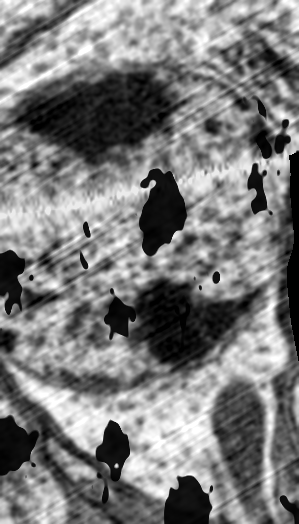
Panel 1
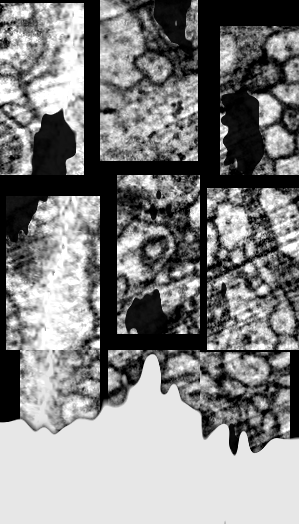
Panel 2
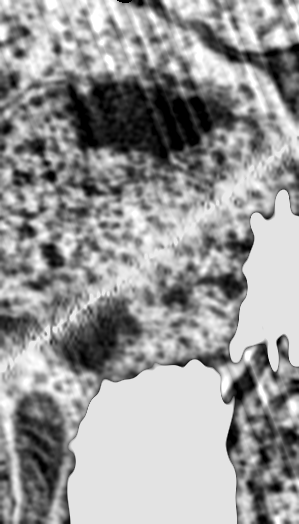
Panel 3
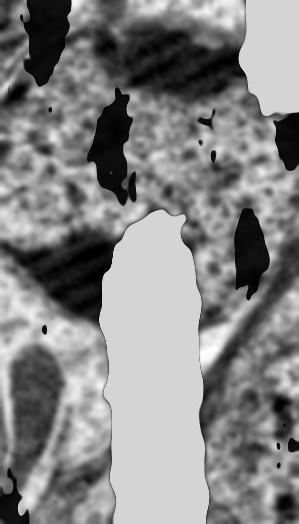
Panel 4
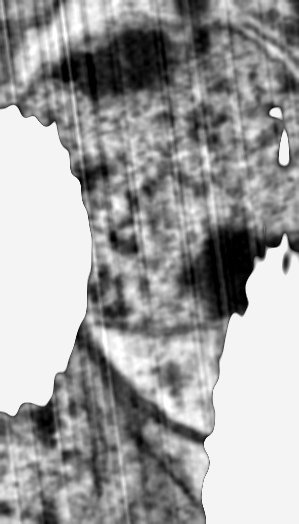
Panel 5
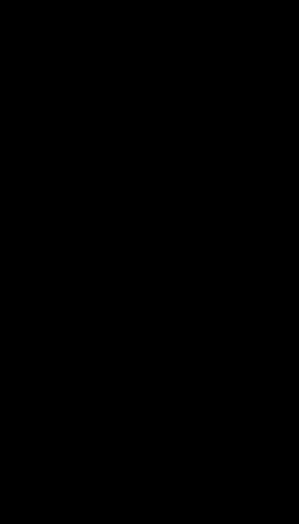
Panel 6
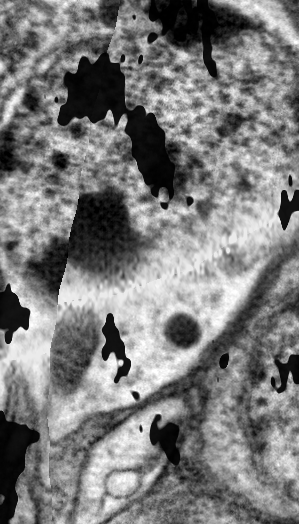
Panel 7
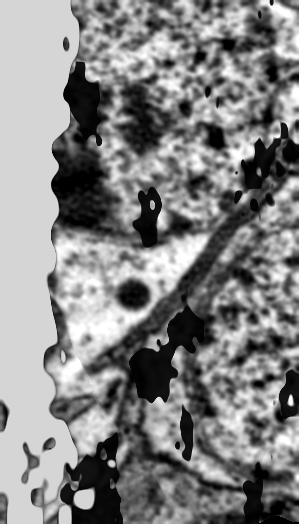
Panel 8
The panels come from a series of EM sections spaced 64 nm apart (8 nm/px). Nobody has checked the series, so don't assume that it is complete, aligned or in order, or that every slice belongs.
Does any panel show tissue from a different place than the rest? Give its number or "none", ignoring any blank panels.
2

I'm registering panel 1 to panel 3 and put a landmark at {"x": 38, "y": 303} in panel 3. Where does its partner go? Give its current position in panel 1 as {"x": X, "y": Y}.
{"x": 207, "y": 287}

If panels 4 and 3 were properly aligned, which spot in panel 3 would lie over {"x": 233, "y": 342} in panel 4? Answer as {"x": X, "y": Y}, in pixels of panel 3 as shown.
{"x": 235, "y": 383}

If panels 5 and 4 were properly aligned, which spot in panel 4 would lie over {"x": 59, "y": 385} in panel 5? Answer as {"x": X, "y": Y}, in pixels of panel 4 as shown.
{"x": 266, "y": 379}

